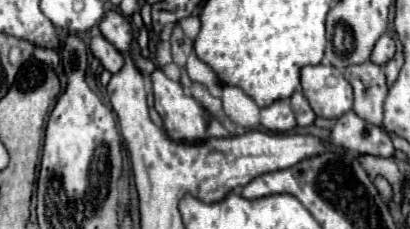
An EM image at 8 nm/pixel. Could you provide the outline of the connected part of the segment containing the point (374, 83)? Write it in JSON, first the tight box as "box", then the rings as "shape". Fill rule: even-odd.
{"box":[344,62,388,126],"shape":[[[372,62],[348,66],[344,76],[354,88],[354,112],[368,124],[382,126],[382,104],[388,96],[386,74]]]}

